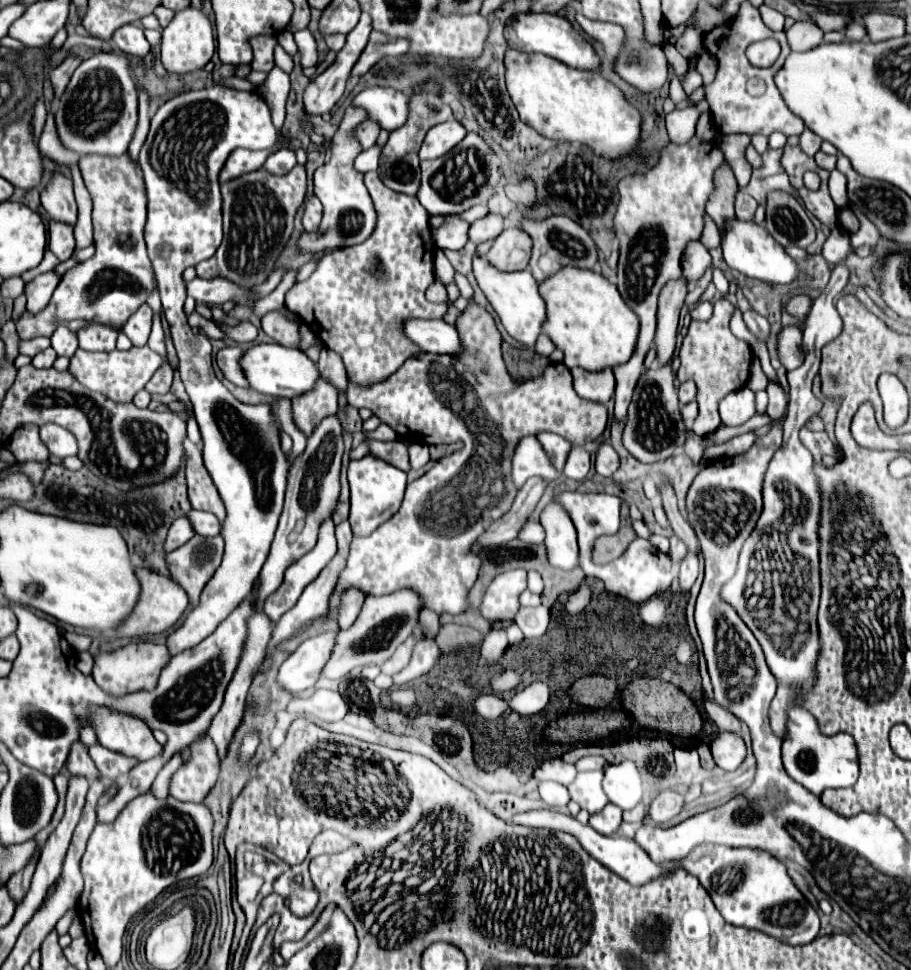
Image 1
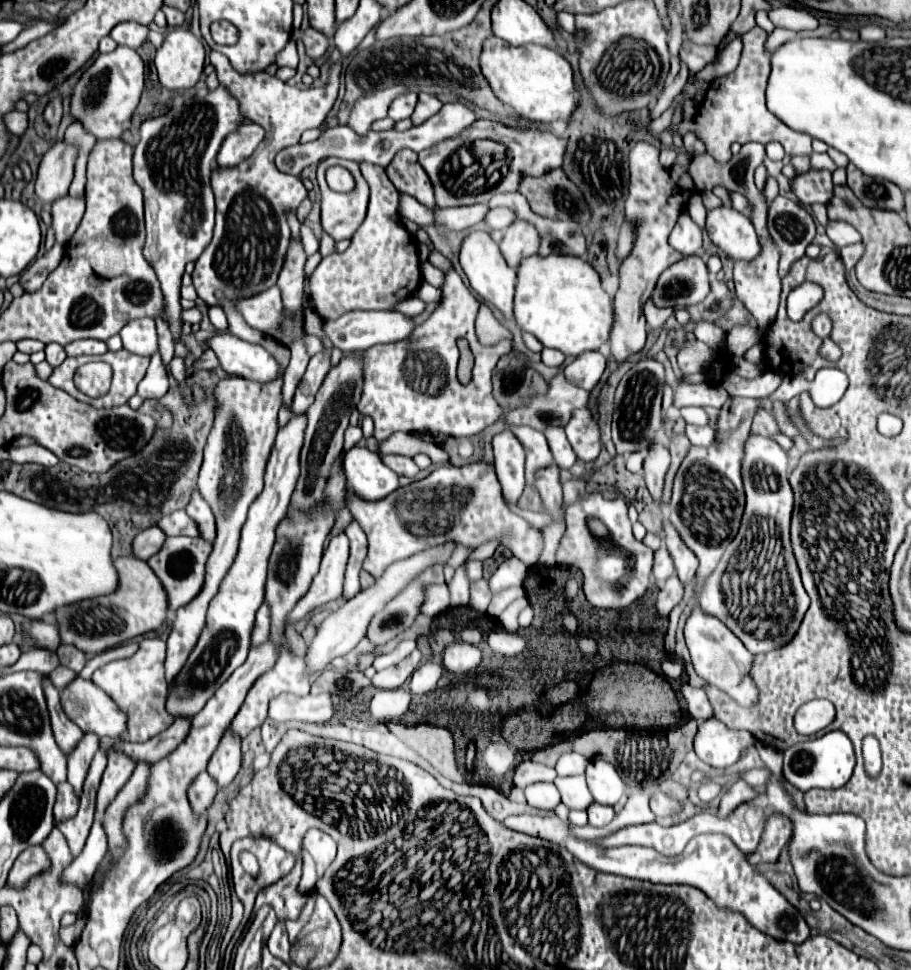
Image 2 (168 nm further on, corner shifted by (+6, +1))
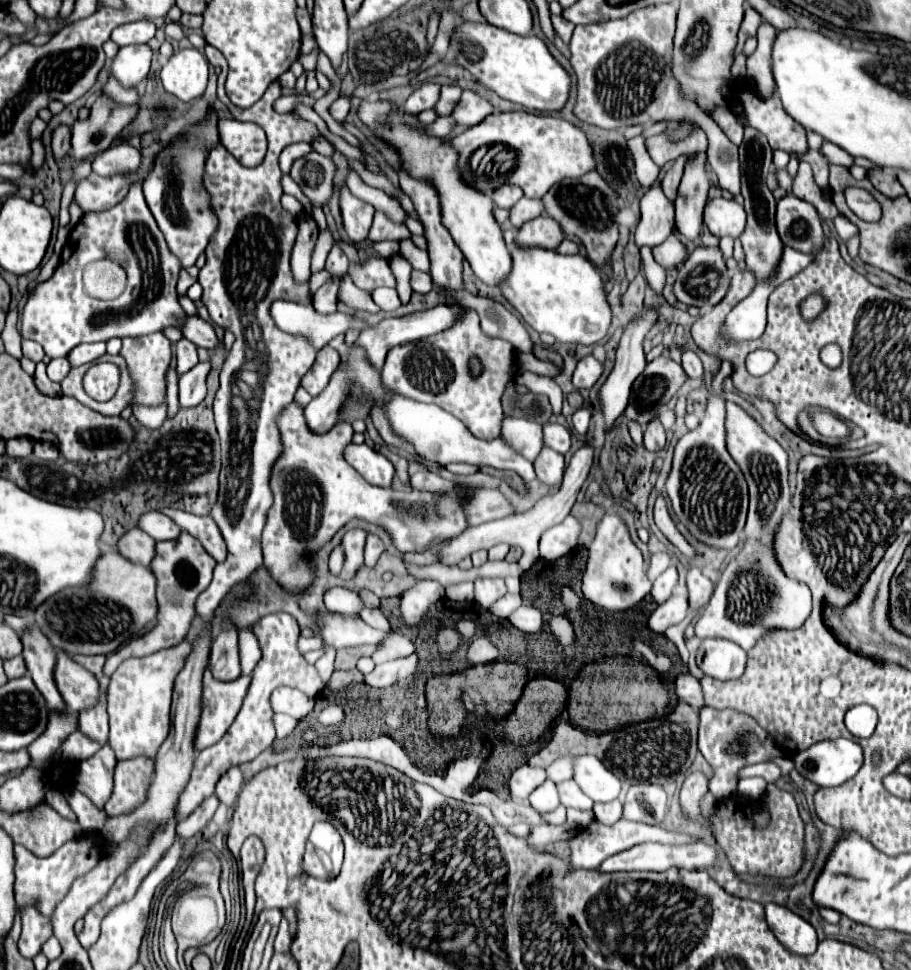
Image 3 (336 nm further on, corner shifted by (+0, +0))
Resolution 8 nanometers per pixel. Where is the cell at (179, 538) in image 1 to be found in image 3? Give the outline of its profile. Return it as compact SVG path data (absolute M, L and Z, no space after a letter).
M132 529L128 531L128 535L122 535L116 541L118 553L138 565L150 565L154 557L154 545L156 543L150 539L150 535L144 535L144 531L140 529Z

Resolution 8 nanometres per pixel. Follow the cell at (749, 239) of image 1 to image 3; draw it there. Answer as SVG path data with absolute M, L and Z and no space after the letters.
M714 197L704 207L704 225L710 229L712 235L732 235L734 239L738 239L746 225L744 207L732 199Z

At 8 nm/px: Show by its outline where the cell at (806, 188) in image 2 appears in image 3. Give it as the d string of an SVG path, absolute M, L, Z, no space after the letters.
M846 189L846 203L864 221L880 219L880 205L866 189Z

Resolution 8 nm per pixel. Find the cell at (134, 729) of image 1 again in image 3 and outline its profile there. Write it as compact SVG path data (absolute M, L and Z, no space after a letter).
M58 651L56 655L54 679L56 679L56 687L60 689L60 695L66 707L72 709L74 713L80 713L96 705L96 699L98 699L96 677L90 671L86 671L82 665L78 665L64 651Z

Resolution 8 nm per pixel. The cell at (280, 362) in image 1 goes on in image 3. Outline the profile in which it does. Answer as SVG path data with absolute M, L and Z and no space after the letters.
M186 315L184 323L180 323L180 331L196 347L204 347L204 349L218 347L218 339L212 325L202 321L198 315Z

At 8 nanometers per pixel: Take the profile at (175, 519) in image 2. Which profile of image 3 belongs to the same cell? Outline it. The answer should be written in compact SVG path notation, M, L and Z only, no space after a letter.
M148 511L138 519L138 529L146 531L154 541L168 541L176 539L180 535L180 527L172 523L170 517L158 513L158 511Z

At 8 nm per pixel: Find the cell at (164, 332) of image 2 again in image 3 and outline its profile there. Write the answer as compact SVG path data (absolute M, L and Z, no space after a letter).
M174 369L168 371L168 417L172 419L178 413L178 375Z

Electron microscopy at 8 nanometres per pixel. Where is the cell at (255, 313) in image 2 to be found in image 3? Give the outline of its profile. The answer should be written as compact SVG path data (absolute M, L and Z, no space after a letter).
M284 299L272 303L272 317L282 331L308 337L318 351L328 345L330 339L340 333L346 333L348 329L366 329L366 323L344 313L336 311L330 315L320 315L310 305L292 303Z

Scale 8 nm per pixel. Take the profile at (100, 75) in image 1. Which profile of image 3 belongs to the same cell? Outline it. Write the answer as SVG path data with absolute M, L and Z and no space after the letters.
M126 45L112 61L112 75L124 87L136 87L150 71L152 47L150 45Z

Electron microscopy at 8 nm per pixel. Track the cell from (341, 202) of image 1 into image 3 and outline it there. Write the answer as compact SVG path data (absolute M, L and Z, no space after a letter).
M342 187L340 191L340 209L342 209L342 219L344 219L344 229L348 237L354 243L366 241L368 231L372 225L374 217L374 207L358 197L354 197L348 187Z

